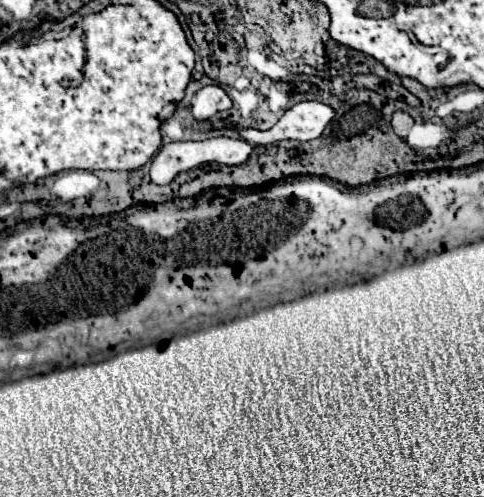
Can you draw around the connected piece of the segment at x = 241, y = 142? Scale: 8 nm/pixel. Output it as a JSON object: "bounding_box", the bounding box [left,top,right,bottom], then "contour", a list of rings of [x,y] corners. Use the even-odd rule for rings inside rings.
{"bounding_box":[151,137,253,185],"contour":[[[215,137],[215,139],[205,139],[205,141],[179,141],[179,143],[167,143],[161,147],[161,151],[153,157],[151,163],[151,181],[157,185],[167,185],[175,179],[177,173],[193,169],[201,163],[209,163],[209,161],[217,161],[217,163],[225,163],[225,165],[241,165],[243,161],[249,159],[253,147],[245,141],[245,139],[237,139],[237,137]]]}

